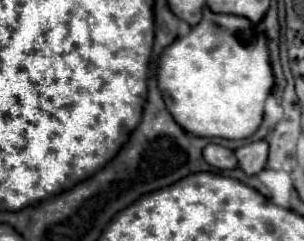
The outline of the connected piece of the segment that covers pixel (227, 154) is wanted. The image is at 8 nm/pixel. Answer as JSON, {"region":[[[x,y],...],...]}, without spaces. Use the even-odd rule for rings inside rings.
{"region":[[[207,144],[203,148],[203,160],[217,170],[231,170],[237,166],[235,154],[231,150],[219,146],[219,144]]]}

